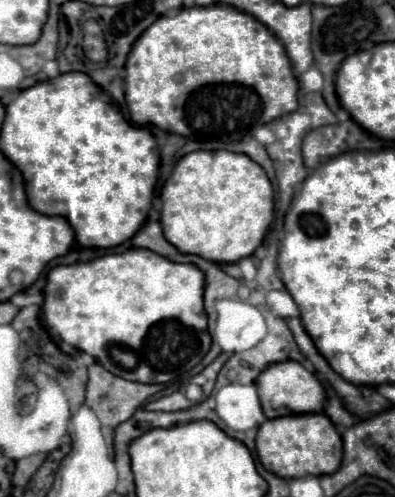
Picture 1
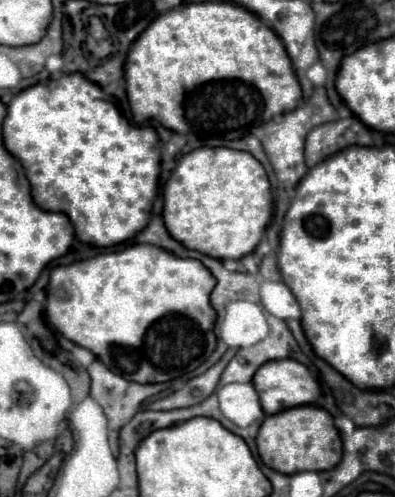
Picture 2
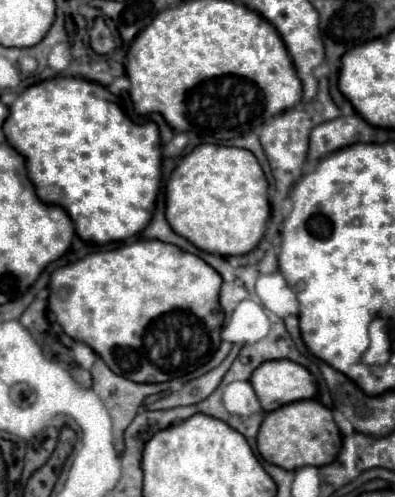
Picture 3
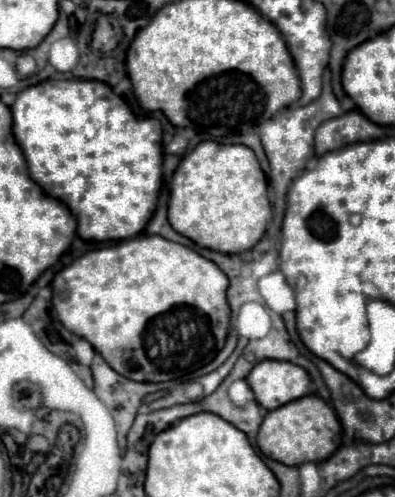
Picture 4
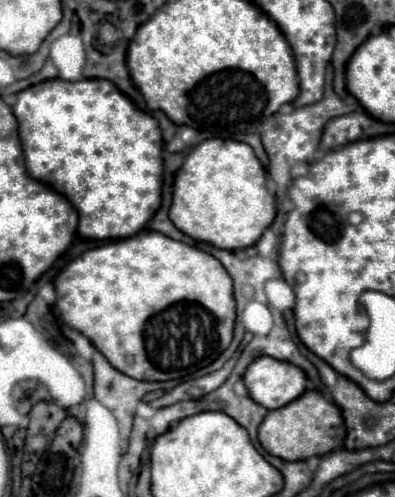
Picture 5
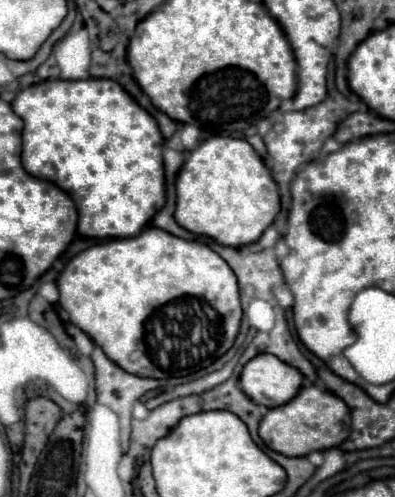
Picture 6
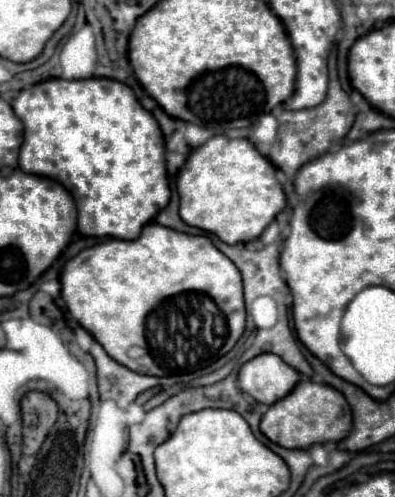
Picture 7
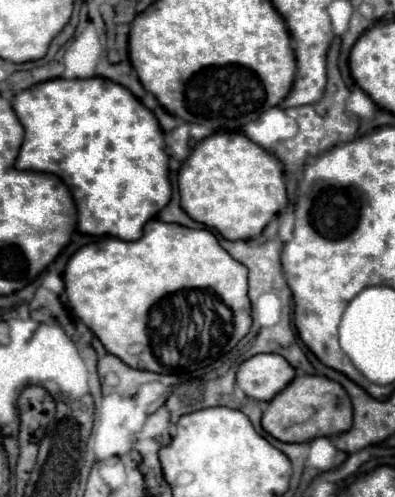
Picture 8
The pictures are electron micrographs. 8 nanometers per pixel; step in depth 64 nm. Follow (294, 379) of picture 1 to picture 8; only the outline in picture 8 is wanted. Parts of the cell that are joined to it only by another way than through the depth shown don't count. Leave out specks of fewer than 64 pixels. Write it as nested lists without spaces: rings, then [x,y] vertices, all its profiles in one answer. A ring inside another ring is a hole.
[[[256,354],[240,364],[236,382],[246,396],[270,402],[296,376],[296,370],[280,354]]]

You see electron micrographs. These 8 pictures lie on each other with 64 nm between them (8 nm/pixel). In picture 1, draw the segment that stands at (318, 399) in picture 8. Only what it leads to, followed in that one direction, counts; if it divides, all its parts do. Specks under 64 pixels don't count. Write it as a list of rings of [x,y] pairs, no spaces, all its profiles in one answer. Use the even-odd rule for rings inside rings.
[[[300,414],[266,420],[258,428],[256,452],[262,466],[280,478],[308,478],[334,474],[342,462],[342,438],[326,414]]]

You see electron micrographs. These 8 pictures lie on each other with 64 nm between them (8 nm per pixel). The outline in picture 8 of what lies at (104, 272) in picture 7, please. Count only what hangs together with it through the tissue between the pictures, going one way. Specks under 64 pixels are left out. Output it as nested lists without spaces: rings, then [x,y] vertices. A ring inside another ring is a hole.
[[[150,220],[144,226],[144,234],[140,240],[134,242],[126,242],[120,238],[106,238],[88,246],[82,246],[66,264],[64,270],[64,284],[66,284],[66,298],[70,304],[72,314],[82,320],[96,336],[98,340],[104,344],[104,348],[108,352],[112,352],[112,356],[120,356],[120,360],[124,360],[124,364],[128,364],[130,368],[140,368],[140,370],[148,370],[148,372],[158,372],[158,374],[178,374],[178,376],[188,376],[188,372],[200,370],[208,364],[212,364],[214,360],[218,360],[220,356],[224,356],[226,352],[230,352],[250,330],[252,318],[250,318],[250,300],[248,300],[248,282],[246,282],[246,268],[236,262],[216,240],[216,236],[202,228],[202,230],[192,230],[192,228],[184,228],[178,224],[166,224],[160,220]],[[190,322],[194,324],[194,334],[190,336],[188,326]]]

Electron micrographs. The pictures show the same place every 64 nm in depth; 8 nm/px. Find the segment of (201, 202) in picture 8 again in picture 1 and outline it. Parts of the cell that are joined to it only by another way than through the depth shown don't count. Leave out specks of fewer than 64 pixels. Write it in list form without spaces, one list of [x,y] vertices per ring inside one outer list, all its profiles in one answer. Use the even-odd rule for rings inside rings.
[[[198,150],[180,158],[160,198],[166,240],[182,254],[196,254],[216,264],[234,264],[252,256],[274,216],[274,192],[266,172],[246,154],[228,150]]]

